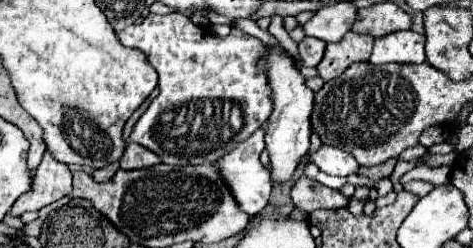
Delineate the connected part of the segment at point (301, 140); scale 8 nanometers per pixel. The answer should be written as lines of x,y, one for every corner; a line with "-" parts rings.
269,49
267,59
261,61
261,67
267,71
269,85
273,89
273,113
265,127
265,143
271,159
269,171
271,179
277,185
283,185
293,177
301,157
309,151
309,115
313,109
313,91
307,89
305,77
299,73
299,67
289,59
285,51

